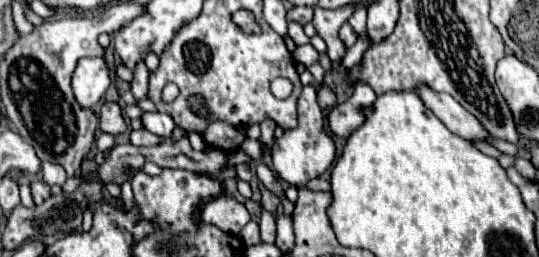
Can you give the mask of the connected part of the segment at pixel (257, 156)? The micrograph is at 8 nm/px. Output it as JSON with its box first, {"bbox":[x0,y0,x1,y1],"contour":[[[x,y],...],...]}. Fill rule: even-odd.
{"bbox":[242,140,262,160],"contour":[[[246,140],[244,142],[244,146],[242,146],[242,150],[246,152],[246,154],[250,154],[252,156],[252,160],[262,160],[262,142],[260,140]]]}

